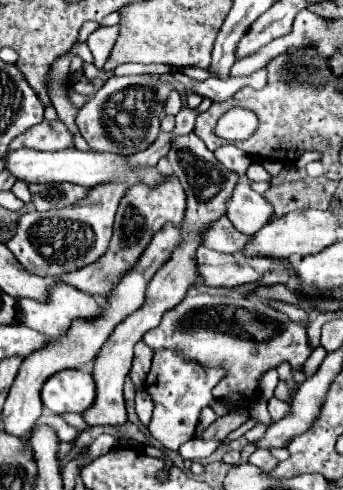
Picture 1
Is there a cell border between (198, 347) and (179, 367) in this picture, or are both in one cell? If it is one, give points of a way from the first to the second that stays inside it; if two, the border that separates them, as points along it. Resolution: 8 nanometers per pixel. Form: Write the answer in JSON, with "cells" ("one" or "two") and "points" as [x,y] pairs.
{"cells":"two","points":[[155,352],[160,349],[171,349],[205,368],[224,368],[225,377],[217,384],[216,391],[213,392],[215,400]]}

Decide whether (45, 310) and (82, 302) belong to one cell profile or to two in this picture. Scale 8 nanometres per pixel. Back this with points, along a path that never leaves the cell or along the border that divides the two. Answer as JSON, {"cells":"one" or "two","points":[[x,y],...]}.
{"cells":"one","points":[[63,308]]}

